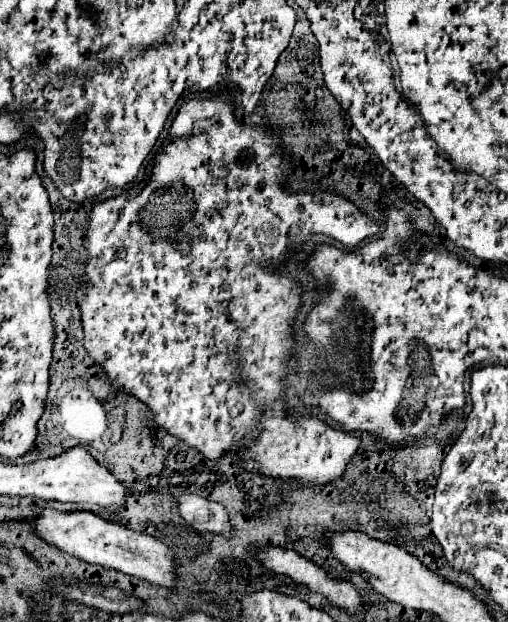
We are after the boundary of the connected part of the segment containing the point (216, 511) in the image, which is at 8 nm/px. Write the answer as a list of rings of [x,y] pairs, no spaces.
[[[184,494],[176,500],[176,508],[184,522],[190,524],[194,530],[234,538],[230,516],[222,504],[196,494]]]

